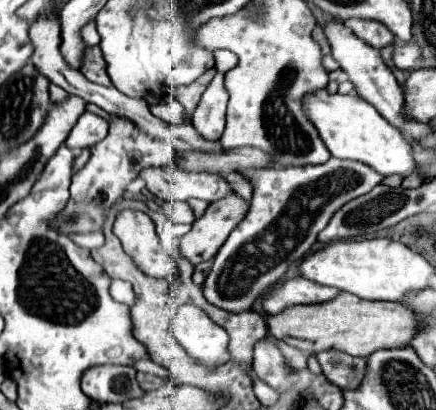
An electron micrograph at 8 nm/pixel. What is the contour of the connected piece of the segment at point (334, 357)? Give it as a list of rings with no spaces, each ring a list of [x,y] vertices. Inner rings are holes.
[[[325,350],[317,360],[325,378],[339,388],[357,388],[365,372],[365,358],[353,358],[341,350]]]

